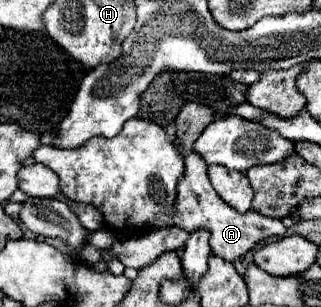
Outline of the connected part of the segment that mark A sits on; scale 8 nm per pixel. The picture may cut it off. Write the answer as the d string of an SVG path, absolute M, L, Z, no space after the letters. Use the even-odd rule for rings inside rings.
M175 140L177 150L183 156L185 162L185 172L177 184L177 200L175 200L175 212L171 212L171 220L167 220L167 216L159 216L159 220L151 220L151 224L145 230L155 230L155 228L167 228L169 224L175 224L177 228L183 228L187 232L199 230L199 228L207 228L211 232L211 250L217 256L223 256L229 262L235 262L237 258L241 258L247 250L251 250L257 242L269 238L269 236L283 236L285 234L285 226L281 224L281 220L275 218L267 218L255 210L249 210L245 214L237 212L235 208L229 208L213 190L209 176L207 176L207 164L203 164L203 158L197 152L183 152L181 144Z

